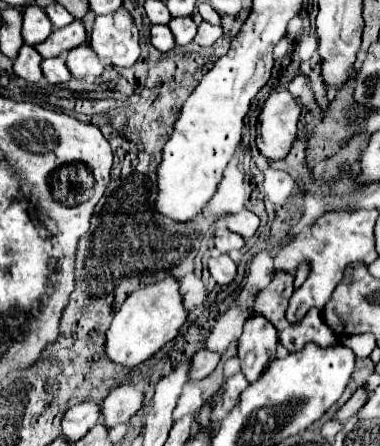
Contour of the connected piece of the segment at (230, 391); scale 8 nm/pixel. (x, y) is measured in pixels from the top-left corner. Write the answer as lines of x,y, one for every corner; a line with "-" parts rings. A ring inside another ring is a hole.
243,372
233,374
233,376
225,382
225,392
223,392
223,408
225,408
225,412
229,412
229,410
237,404
241,392
243,392
247,386
249,386
249,382
247,382
247,378
243,376

